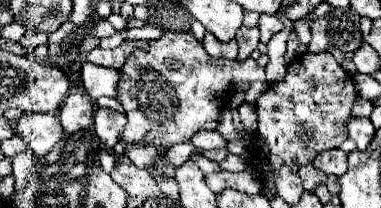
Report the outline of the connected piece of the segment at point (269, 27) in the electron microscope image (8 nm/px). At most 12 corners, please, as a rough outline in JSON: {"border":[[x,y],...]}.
{"border":[[260,16],[262,42],[268,40],[284,28],[278,16]]}

